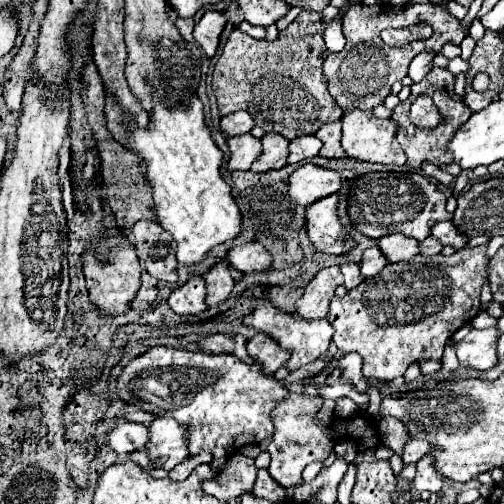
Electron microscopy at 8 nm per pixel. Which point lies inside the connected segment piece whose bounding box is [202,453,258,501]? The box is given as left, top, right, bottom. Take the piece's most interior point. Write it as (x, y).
(239, 474)

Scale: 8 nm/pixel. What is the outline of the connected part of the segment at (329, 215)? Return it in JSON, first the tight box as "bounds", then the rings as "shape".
{"bounds":[306,195,354,253],"shape":[[[330,195],[330,197],[324,197],[320,199],[320,203],[312,203],[306,207],[306,231],[308,231],[308,237],[312,241],[312,245],[322,251],[322,253],[348,253],[352,247],[354,247],[354,239],[350,237],[348,229],[342,229],[340,221],[338,221],[338,215],[336,215],[336,201],[338,197],[336,195]]]}

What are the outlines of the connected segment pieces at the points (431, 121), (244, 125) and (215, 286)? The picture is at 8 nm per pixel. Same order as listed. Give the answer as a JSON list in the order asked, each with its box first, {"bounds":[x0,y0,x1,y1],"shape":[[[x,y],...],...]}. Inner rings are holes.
[{"bounds":[410,95,442,129],"shape":[[[420,95],[410,107],[410,121],[416,123],[416,127],[434,129],[434,127],[440,125],[442,115],[428,95]]]},{"bounds":[220,111,254,137],"shape":[[[234,111],[220,119],[220,131],[228,137],[248,133],[252,127],[254,127],[254,121],[250,115],[246,115],[246,111]]]},{"bounds":[204,259,234,305],"shape":[[[218,259],[206,273],[204,273],[204,279],[206,279],[206,303],[208,305],[216,305],[220,301],[224,301],[230,291],[232,291],[232,285],[234,285],[234,279],[230,275],[230,265],[222,259]]]}]

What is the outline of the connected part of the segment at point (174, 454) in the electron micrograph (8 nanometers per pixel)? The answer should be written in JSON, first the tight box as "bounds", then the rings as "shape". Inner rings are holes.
{"bounds":[146,417,188,471],"shape":[[[156,417],[148,427],[148,443],[146,453],[150,459],[150,465],[156,465],[158,459],[166,459],[160,469],[170,471],[174,465],[182,463],[188,457],[188,451],[184,447],[184,427],[176,423],[174,419],[162,419]]]}

